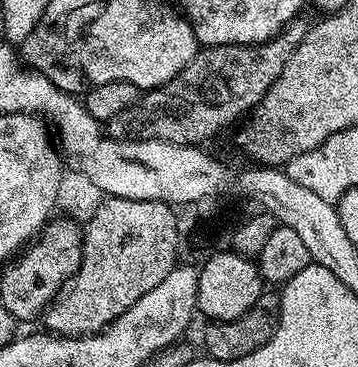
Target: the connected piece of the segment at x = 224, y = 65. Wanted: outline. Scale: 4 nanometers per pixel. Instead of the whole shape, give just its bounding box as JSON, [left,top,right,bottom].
[108,20,307,146]

